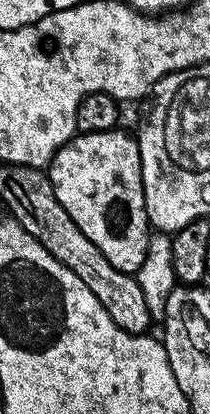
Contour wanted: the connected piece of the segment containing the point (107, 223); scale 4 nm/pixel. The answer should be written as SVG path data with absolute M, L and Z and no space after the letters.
M120 130L84 132L71 137L55 152L49 165L51 185L57 202L69 210L81 234L117 266L117 270L138 272L145 262L149 225L141 178L139 141Z

